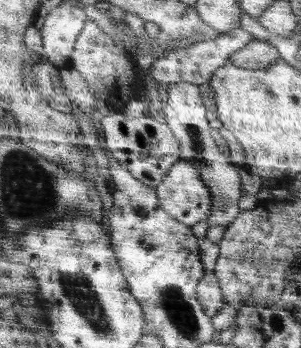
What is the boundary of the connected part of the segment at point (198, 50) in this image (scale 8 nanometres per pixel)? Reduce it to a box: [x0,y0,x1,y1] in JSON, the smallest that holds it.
[141,28,256,86]

